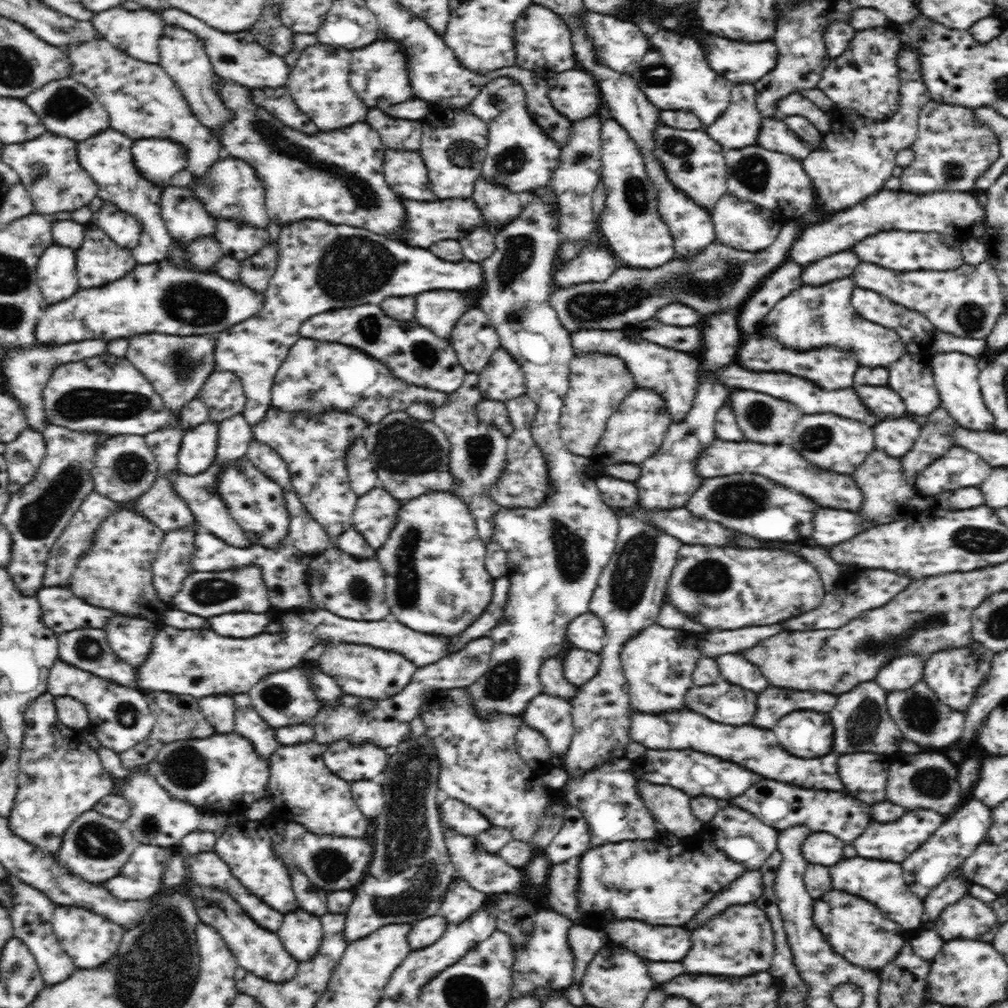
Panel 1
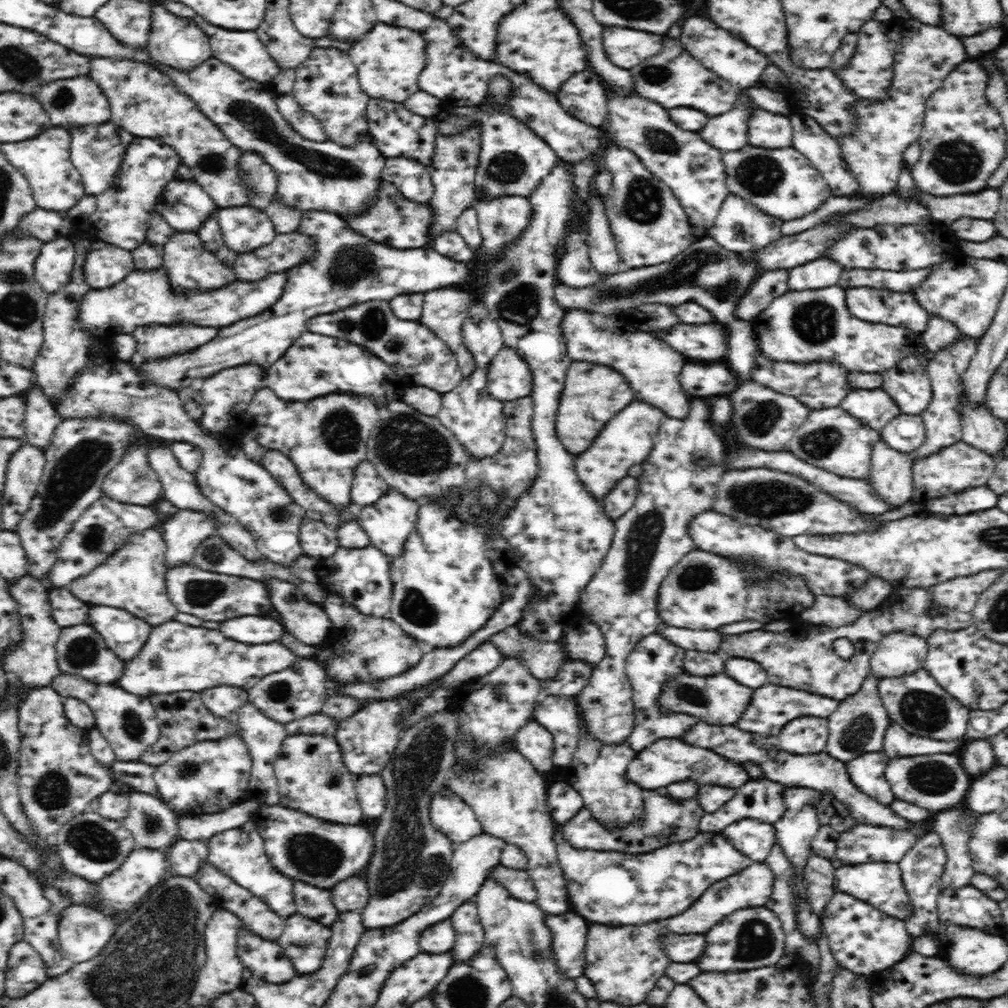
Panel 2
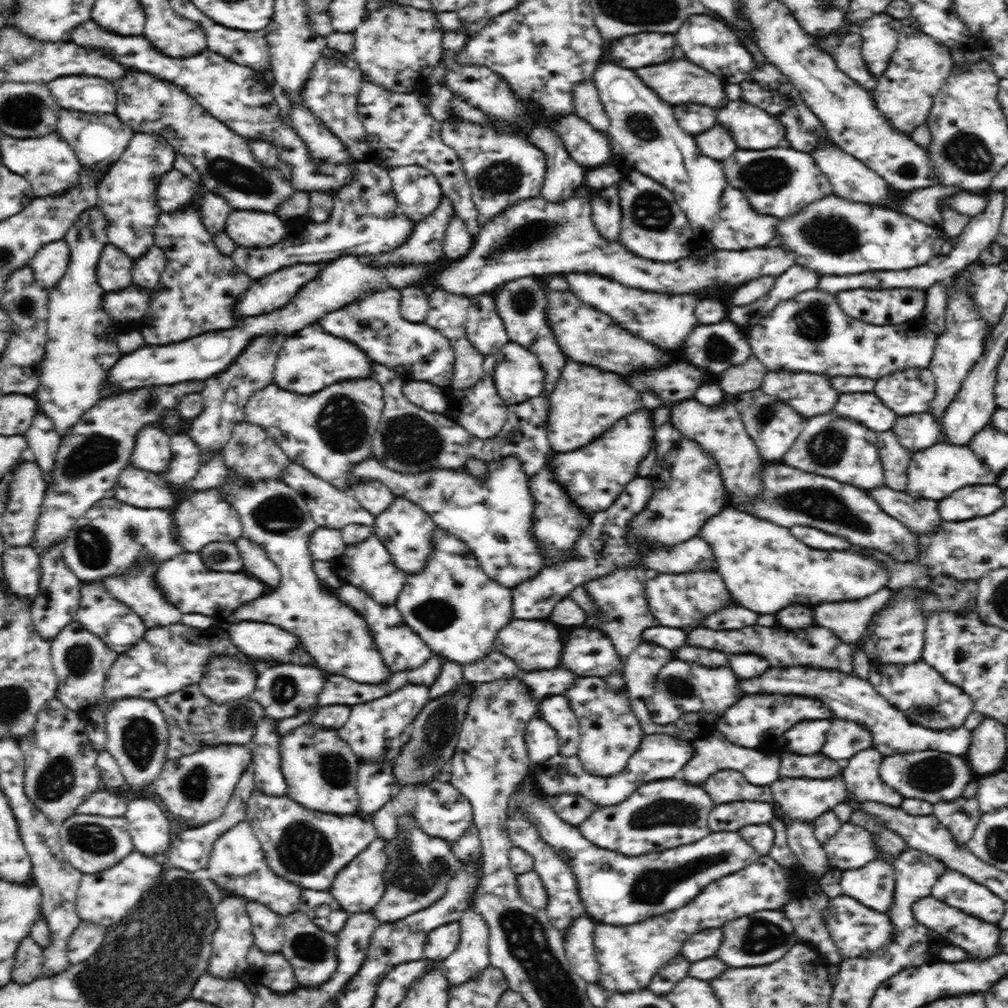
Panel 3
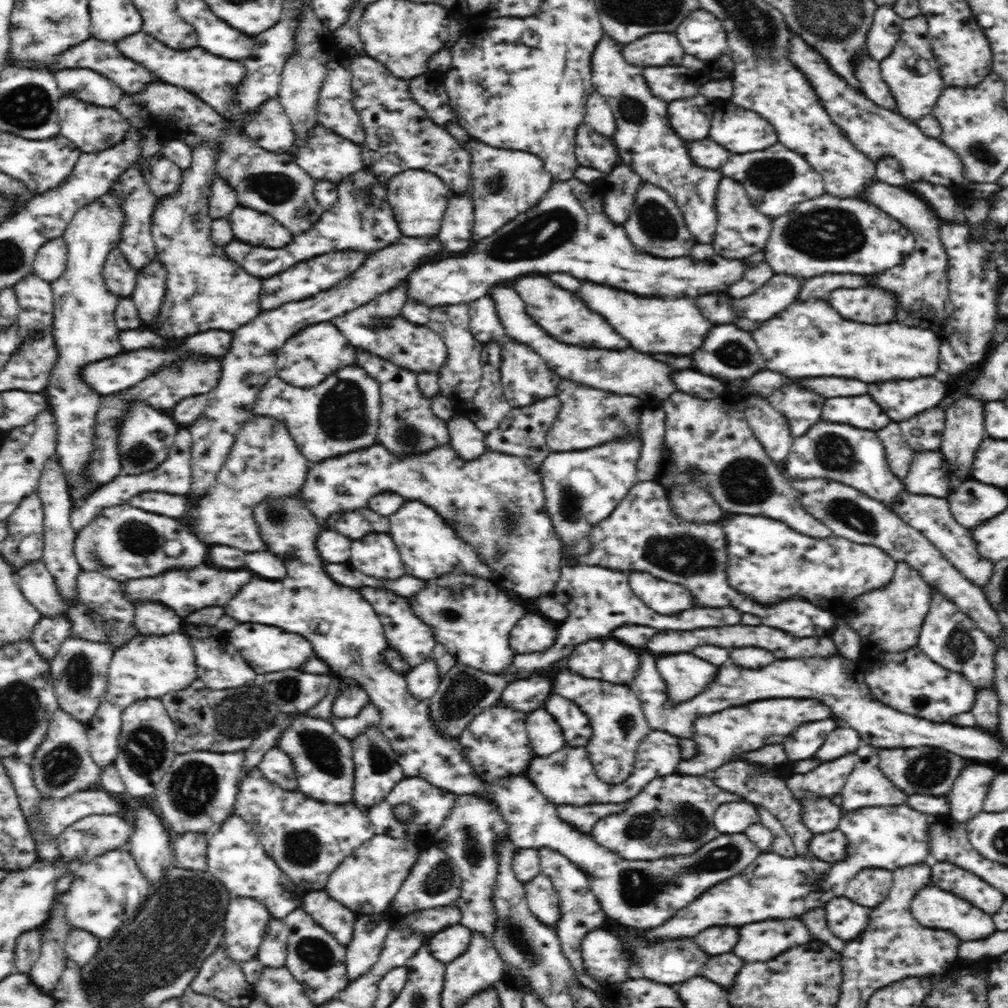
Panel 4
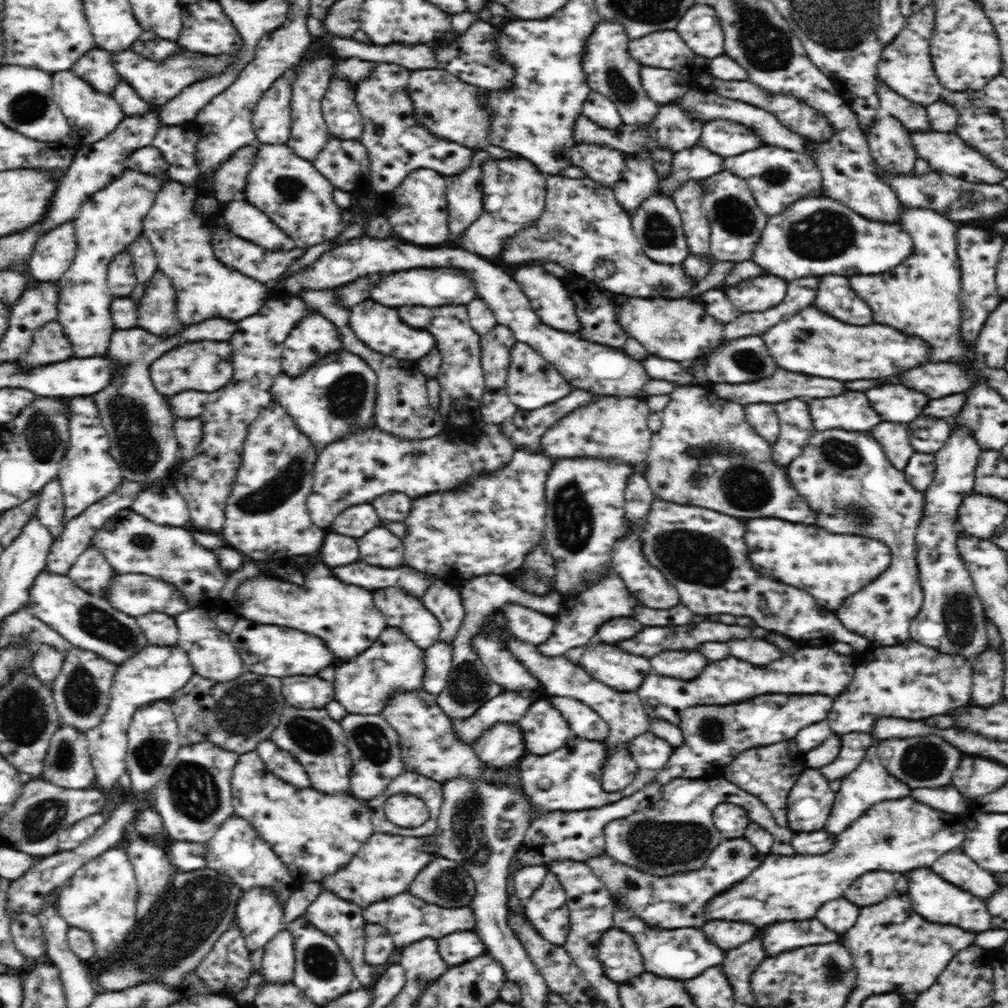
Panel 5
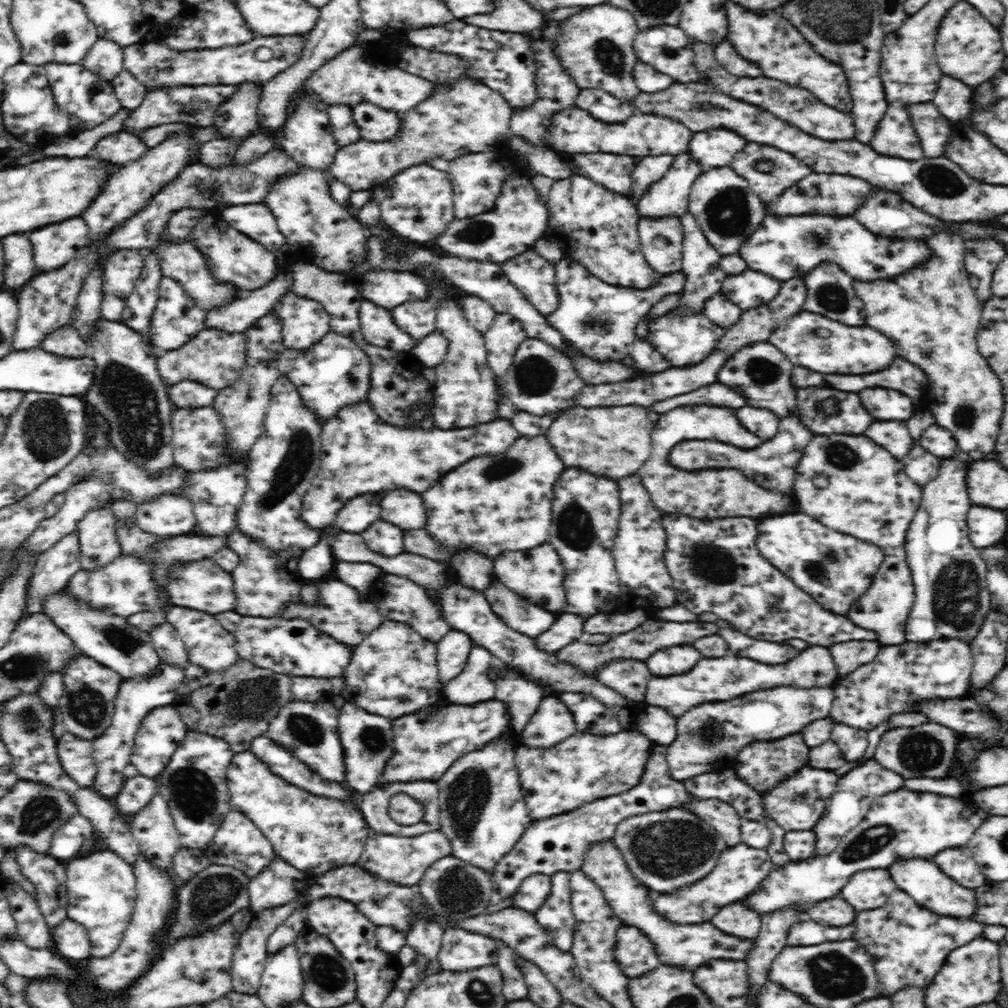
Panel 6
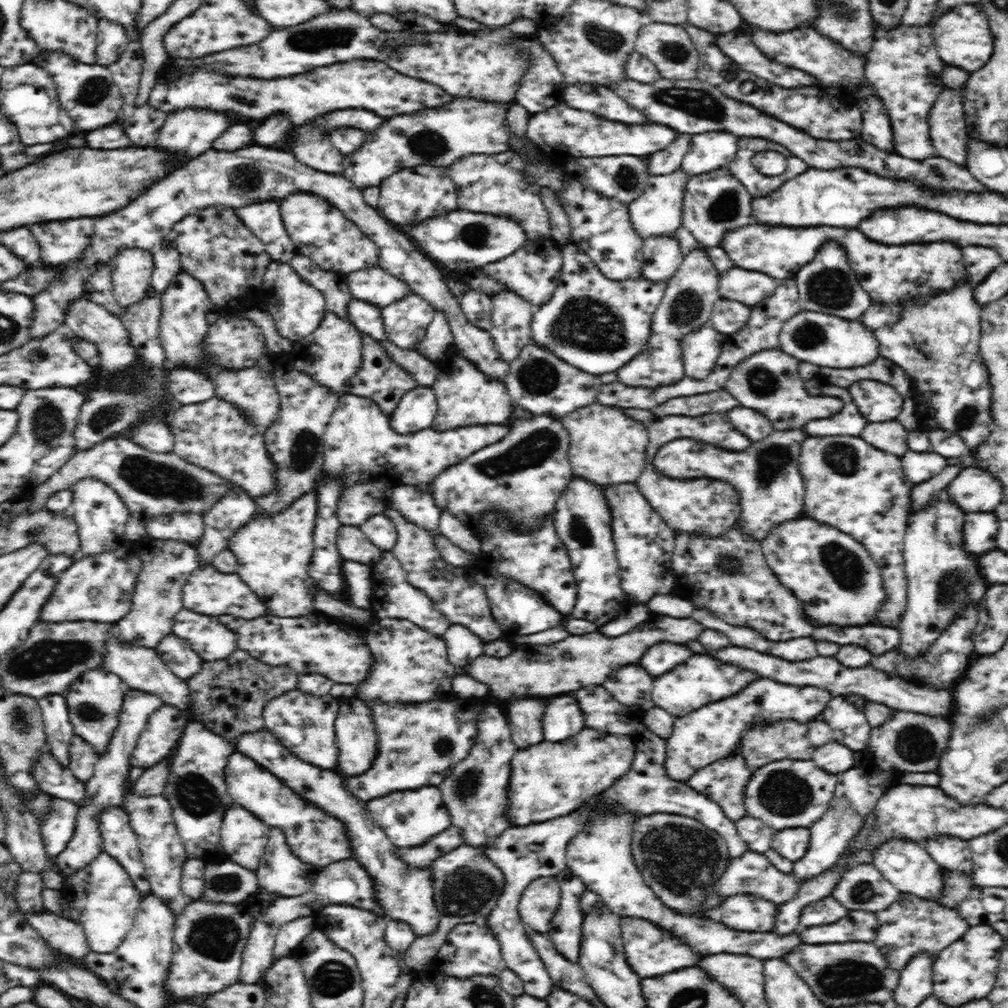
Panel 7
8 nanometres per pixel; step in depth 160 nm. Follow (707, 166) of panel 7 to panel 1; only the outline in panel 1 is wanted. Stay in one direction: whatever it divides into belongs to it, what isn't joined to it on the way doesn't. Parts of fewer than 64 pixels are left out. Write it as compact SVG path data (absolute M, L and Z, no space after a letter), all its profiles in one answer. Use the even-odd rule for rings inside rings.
M782 117L762 120L757 145L766 150L781 152L802 161L812 152L812 149L806 141L802 141L800 137L794 134L793 130L788 130L788 128L789 126Z

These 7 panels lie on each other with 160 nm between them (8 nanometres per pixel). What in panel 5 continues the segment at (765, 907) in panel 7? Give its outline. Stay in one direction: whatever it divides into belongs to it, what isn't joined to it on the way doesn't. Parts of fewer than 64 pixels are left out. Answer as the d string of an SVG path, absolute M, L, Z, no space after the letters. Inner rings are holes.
M712 920L702 926L706 936L724 951L732 950L754 938L757 928L752 924L742 924L735 920Z

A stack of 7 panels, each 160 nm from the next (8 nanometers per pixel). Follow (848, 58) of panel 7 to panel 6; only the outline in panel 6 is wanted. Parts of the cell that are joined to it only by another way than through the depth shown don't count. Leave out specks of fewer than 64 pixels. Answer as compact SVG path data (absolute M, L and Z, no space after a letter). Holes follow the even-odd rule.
M734 2L726 4L726 12L728 12L726 40L736 48L735 51L742 58L758 64L762 76L804 88L814 94L820 102L840 112L851 112L850 85L844 69L840 64L834 64L825 56L820 56L786 18L782 18L778 12L764 12L764 14L750 12L742 6L736 6Z

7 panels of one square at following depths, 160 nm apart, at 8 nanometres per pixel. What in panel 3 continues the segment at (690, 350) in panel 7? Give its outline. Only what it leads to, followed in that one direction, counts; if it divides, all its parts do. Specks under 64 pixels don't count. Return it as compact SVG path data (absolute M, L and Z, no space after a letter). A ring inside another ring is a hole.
M571 272L562 276L568 291L578 296L582 302L594 306L600 312L606 312L621 328L634 332L634 335L648 340L662 348L680 348L690 334L690 328L698 324L694 315L696 298L690 294L668 296L658 292L646 292L638 288L626 288L616 280L594 276L592 272Z

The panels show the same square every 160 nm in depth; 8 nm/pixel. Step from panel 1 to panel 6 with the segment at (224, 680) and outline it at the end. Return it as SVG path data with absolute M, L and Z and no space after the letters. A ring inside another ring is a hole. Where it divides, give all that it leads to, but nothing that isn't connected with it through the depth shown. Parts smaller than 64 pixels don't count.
M160 661L157 669L142 681L136 679L122 679L119 691L115 698L115 711L110 726L106 728L103 735L92 739L93 759L97 769L93 790L106 798L115 798L124 787L126 778L124 769L130 764L131 754L134 748L135 736L141 727L142 719L149 714L153 708L172 704L176 700L177 688L184 680L184 669L178 665L170 665Z

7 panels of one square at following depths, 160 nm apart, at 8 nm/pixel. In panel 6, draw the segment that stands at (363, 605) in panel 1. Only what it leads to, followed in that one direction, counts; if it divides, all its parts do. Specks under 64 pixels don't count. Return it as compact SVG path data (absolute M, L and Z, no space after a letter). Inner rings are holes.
M378 520L362 532L362 538L372 552L392 557L404 553L403 532L402 528L394 526L390 521Z

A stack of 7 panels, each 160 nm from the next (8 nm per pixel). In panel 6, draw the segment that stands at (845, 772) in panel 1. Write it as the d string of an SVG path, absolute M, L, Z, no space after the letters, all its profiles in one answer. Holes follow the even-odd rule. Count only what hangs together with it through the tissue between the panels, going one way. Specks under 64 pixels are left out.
M868 759L850 772L841 776L837 781L837 790L827 801L826 809L821 819L814 826L813 832L817 837L814 855L826 856L836 850L840 840L860 824L861 820L872 807L872 804L883 795L898 791L904 787L905 779L897 773L883 768L876 759Z

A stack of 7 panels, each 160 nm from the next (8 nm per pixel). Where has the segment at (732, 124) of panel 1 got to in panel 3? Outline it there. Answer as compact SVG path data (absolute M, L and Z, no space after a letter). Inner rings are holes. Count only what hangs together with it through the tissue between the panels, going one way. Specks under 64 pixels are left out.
M716 124L716 128L710 128L706 132L695 135L695 139L702 154L720 162L724 162L738 149L730 132L726 132L726 128L722 128L722 124Z

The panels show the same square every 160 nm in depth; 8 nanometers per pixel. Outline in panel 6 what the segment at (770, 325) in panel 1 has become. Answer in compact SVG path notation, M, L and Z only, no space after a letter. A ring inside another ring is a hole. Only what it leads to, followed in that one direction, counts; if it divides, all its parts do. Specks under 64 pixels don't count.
M805 310L780 322L768 341L792 364L802 364L822 374L874 374L886 370L896 358L894 342L882 332L870 326L852 328Z

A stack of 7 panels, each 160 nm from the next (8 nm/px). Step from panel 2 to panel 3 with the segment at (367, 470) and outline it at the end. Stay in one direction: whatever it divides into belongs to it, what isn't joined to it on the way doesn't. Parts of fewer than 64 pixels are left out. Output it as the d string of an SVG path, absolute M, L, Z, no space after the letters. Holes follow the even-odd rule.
M374 479L358 483L352 488L351 493L374 516L384 511L397 497L384 483Z

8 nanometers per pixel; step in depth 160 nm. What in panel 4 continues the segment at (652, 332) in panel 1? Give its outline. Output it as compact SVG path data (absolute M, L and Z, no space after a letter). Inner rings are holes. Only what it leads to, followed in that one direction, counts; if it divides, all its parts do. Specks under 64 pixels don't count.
M720 324L710 328L702 346L690 357L696 370L716 378L728 378L722 382L730 382L736 378L750 378L756 372L764 370L764 358L758 352L758 346L754 344L750 331L745 331L734 326L734 324Z

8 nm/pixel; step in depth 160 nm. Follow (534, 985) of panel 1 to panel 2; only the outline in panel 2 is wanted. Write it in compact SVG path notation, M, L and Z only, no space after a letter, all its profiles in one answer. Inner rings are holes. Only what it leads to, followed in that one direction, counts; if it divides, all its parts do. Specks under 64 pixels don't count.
M576 912L546 914L546 926L552 933L551 949L561 973L578 978L585 968L585 944L590 922Z

